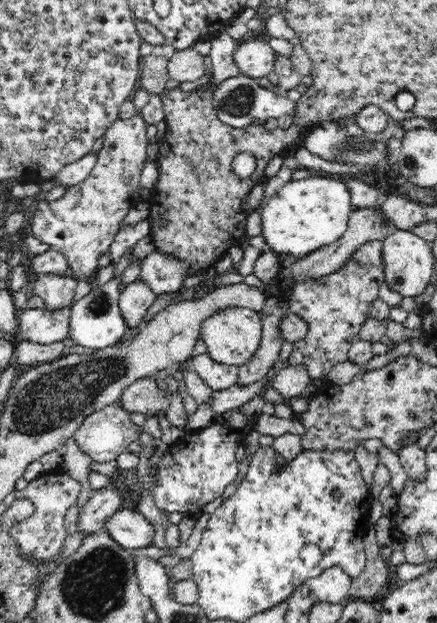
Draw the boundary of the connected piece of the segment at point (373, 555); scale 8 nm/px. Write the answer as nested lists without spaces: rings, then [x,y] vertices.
[[[367,525],[364,549],[366,563],[362,573],[356,579],[353,579],[351,589],[348,591],[347,601],[375,602],[378,593],[385,589],[385,586],[390,583],[393,577],[388,562],[382,558],[382,548],[376,540],[374,525]]]

